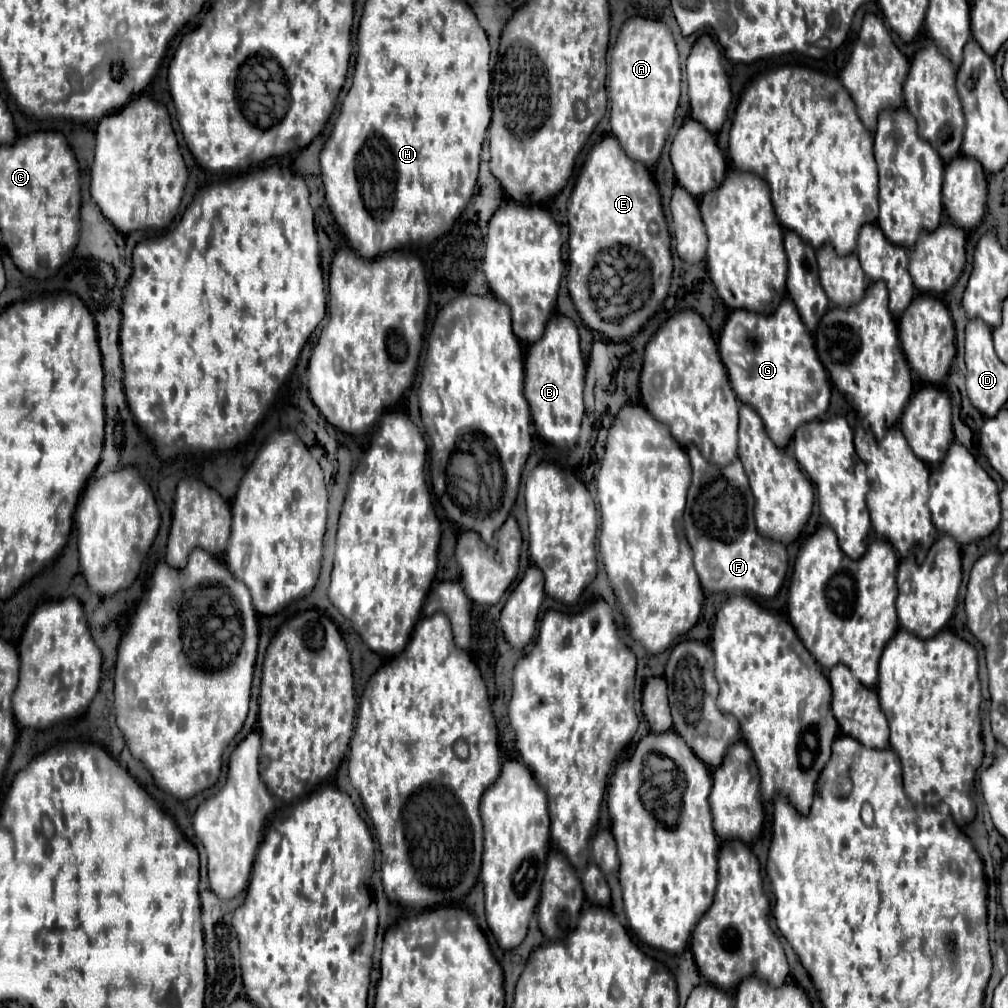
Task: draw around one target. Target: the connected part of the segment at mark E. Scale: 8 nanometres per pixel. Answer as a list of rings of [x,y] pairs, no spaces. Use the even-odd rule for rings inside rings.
[[[605,136],[601,144],[591,148],[585,166],[579,172],[577,184],[571,192],[567,218],[569,218],[567,286],[573,306],[589,330],[599,332],[609,342],[627,340],[629,336],[639,332],[643,324],[657,312],[657,308],[667,298],[667,290],[671,282],[671,272],[673,272],[673,260],[669,252],[671,238],[669,238],[659,190],[647,168],[641,162],[631,160],[613,136]],[[613,246],[627,246],[629,250],[639,252],[641,254],[639,258],[647,256],[649,258],[647,266],[651,266],[651,294],[647,294],[647,298],[643,298],[641,302],[643,306],[647,304],[647,310],[643,310],[645,314],[631,314],[631,318],[625,316],[621,324],[611,324],[599,316],[589,286],[591,284],[589,274],[597,264],[597,254]]]

